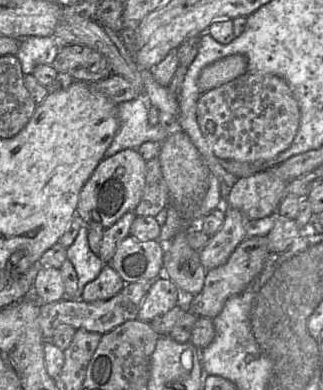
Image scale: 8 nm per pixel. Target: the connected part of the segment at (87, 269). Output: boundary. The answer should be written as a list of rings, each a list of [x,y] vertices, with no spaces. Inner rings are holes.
[[[82,225],[77,237],[74,242],[67,248],[67,259],[72,263],[77,277],[78,277],[78,289],[74,296],[68,297],[72,300],[82,300],[81,295],[84,289],[84,286],[93,281],[100,274],[102,267],[104,266],[104,262],[99,258],[98,255],[94,254],[88,244],[88,227],[86,225]]]

